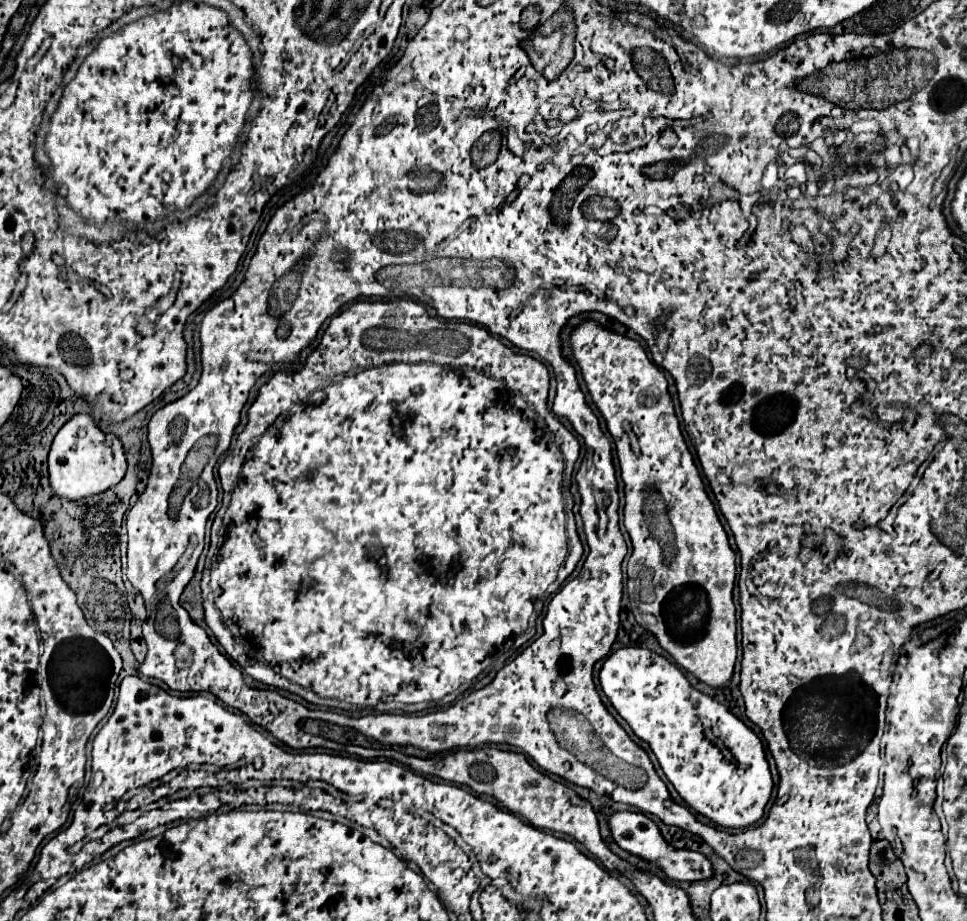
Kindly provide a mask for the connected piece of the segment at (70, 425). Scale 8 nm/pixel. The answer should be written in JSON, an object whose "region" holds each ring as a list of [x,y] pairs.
{"region":[[[74,414],[54,436],[48,472],[52,490],[68,500],[80,500],[84,496],[100,494],[116,486],[126,474],[126,456],[118,436],[102,432],[90,414]]]}

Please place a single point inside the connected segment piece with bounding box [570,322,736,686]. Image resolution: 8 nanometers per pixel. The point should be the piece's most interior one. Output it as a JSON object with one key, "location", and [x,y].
{"location":[692,613]}

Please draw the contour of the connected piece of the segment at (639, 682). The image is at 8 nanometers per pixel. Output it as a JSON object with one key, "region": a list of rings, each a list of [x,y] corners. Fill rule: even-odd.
{"region":[[[620,648],[604,662],[600,686],[616,712],[630,724],[632,732],[656,754],[662,772],[692,810],[708,820],[724,820],[714,822],[724,828],[746,828],[764,816],[764,806],[770,800],[774,784],[760,738],[726,706],[692,688],[678,666],[648,648]]]}

